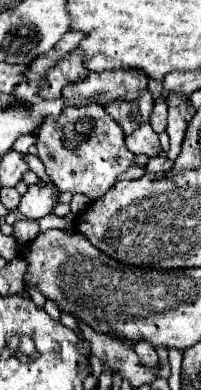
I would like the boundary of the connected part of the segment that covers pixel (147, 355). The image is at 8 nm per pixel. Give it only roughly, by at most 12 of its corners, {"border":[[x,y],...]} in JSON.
{"border":[[135,342],[141,364],[153,366],[157,362],[155,348],[147,342]]}

